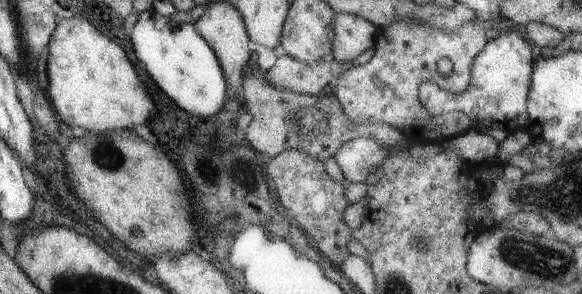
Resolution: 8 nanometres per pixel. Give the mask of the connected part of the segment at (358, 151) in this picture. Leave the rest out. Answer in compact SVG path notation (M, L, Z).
M354 136L351 141L339 146L333 158L343 172L345 184L365 183L365 178L371 174L372 170L379 168L386 156L390 155L389 150L391 147L383 148L369 136Z

